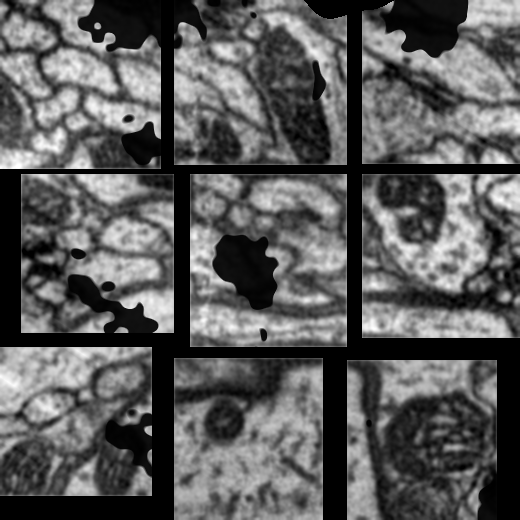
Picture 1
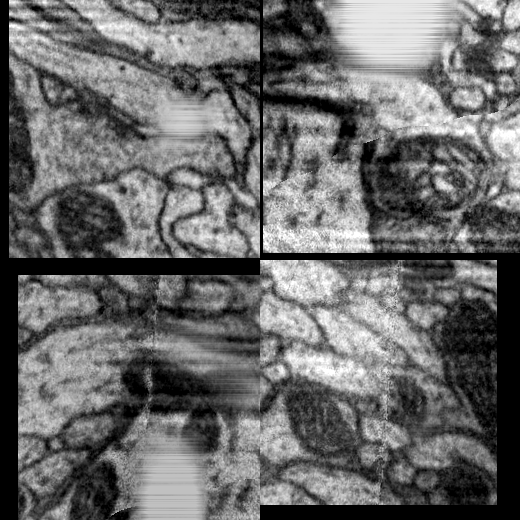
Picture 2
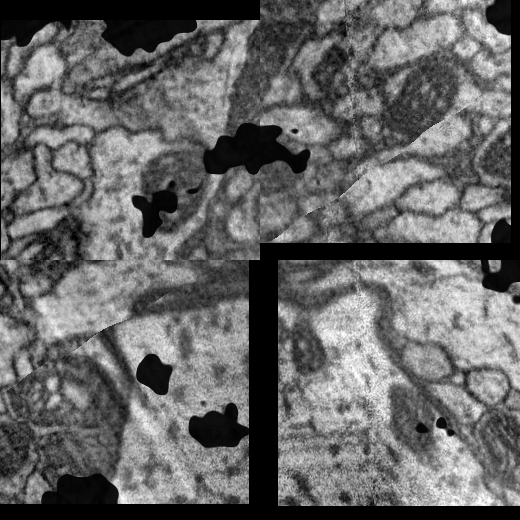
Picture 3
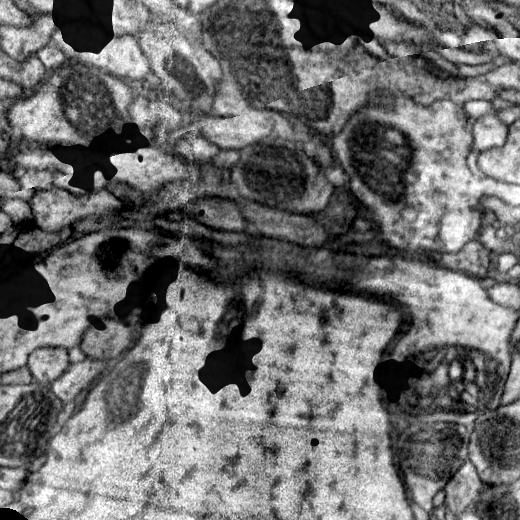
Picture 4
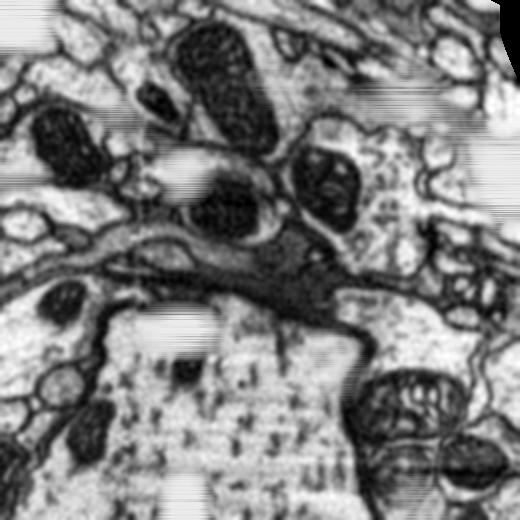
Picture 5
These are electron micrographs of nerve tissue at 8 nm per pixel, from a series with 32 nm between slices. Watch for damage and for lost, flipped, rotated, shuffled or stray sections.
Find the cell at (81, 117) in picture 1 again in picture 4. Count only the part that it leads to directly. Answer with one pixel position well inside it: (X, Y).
(53, 58)

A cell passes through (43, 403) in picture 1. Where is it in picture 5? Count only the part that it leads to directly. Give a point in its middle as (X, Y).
(9, 417)

